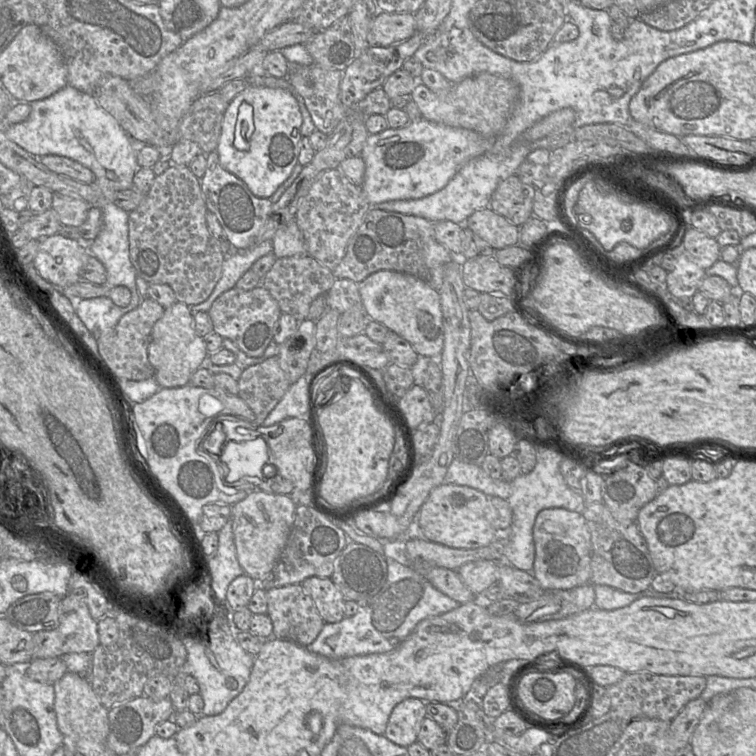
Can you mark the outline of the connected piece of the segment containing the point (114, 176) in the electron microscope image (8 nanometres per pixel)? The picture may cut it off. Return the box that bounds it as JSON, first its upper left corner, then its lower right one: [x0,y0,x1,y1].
[4,85,145,192]

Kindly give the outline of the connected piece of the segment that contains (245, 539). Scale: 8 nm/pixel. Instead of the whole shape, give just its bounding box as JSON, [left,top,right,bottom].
[230,491,296,580]

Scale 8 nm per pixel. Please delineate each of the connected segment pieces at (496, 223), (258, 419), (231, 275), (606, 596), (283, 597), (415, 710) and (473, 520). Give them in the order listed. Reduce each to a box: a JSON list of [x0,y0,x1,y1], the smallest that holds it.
[[463,207,520,250],[237,355,291,425],[188,240,272,314],[593,585,680,610],[266,584,324,646],[383,698,426,748],[419,483,498,548]]

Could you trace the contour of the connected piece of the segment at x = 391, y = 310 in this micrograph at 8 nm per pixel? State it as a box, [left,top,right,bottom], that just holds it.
[357,270,444,356]

